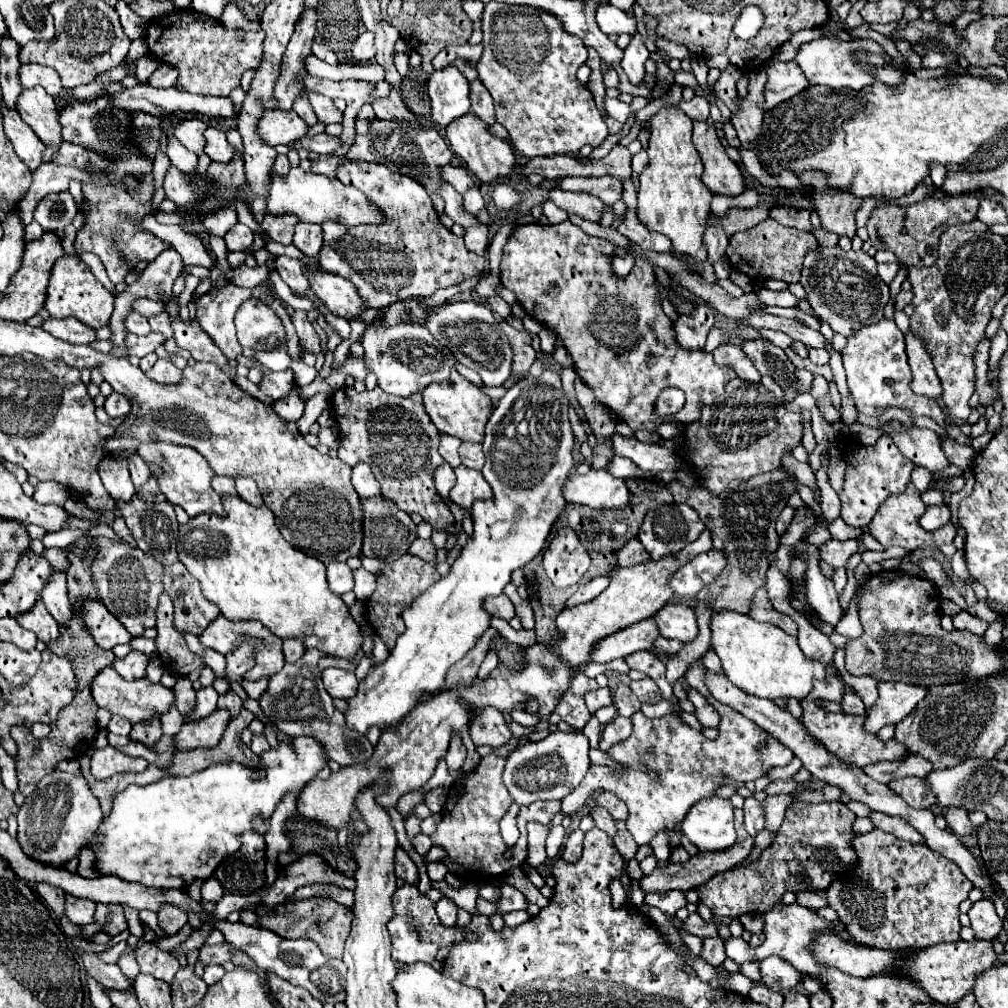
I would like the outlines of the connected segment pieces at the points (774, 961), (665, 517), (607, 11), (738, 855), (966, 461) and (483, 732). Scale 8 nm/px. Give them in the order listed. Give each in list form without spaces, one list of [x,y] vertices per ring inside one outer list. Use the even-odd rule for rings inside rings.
[[[769,957],[761,961],[761,981],[769,989],[777,989],[779,993],[787,993],[797,987],[801,981],[801,973],[793,969],[791,963],[779,959],[779,957]]]
[[[669,503],[651,509],[637,539],[649,551],[651,559],[661,559],[665,553],[677,553],[687,543],[693,543],[703,531],[703,521],[697,511],[685,503]]]
[[[599,5],[597,7],[597,15],[595,15],[597,23],[599,23],[599,29],[607,35],[611,33],[635,33],[637,31],[637,23],[633,17],[629,17],[627,13],[623,13],[621,9],[613,7],[613,5]]]
[[[747,837],[745,841],[741,843],[735,843],[731,845],[729,849],[721,849],[721,851],[699,851],[697,855],[693,855],[689,861],[685,863],[671,863],[669,867],[665,869],[655,869],[651,875],[645,875],[641,881],[639,881],[639,887],[641,891],[647,895],[647,893],[665,893],[665,891],[671,891],[671,889],[679,889],[679,891],[687,891],[687,889],[695,889],[699,887],[701,883],[707,883],[715,873],[721,873],[721,871],[727,871],[727,869],[733,869],[735,865],[739,865],[741,861],[745,861],[751,851],[755,847],[755,837]]]
[[[941,437],[941,443],[943,443],[943,453],[947,455],[947,459],[961,467],[965,473],[969,473],[971,465],[973,465],[973,457],[975,457],[975,449],[973,447],[965,447],[965,445],[959,445],[955,441],[951,441],[949,437]]]
[[[479,707],[471,711],[469,737],[475,745],[501,747],[511,739],[511,733],[501,711],[495,707]]]

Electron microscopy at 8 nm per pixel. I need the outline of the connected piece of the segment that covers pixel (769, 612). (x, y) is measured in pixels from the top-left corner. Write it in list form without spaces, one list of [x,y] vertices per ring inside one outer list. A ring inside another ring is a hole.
[[[761,587],[761,589],[755,593],[755,597],[751,599],[751,603],[749,603],[749,617],[757,619],[757,621],[759,621],[759,619],[761,619],[761,621],[769,621],[769,623],[773,623],[773,625],[785,629],[785,625],[783,625],[781,621],[777,621],[777,611],[773,609],[773,603],[771,603],[771,599],[767,597],[767,589],[765,589],[765,587]]]

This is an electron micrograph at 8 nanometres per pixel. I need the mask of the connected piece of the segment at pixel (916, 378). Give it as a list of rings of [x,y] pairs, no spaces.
[[[915,333],[905,335],[905,345],[907,345],[907,357],[909,357],[909,367],[911,367],[911,389],[917,395],[925,395],[929,399],[937,399],[943,389],[939,383],[939,377],[935,375],[933,363],[929,353],[925,353],[923,341]]]

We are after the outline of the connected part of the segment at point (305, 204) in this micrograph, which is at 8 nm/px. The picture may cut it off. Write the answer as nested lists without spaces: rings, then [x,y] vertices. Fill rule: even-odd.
[[[301,167],[289,169],[287,175],[277,175],[271,171],[271,187],[267,191],[267,215],[297,215],[301,221],[307,223],[323,223],[323,221],[341,221],[343,225],[359,225],[359,223],[369,223],[369,221],[385,221],[369,201],[365,201],[365,195],[359,193],[359,189],[341,185],[337,179],[329,179],[325,175],[315,175],[307,173]]]

